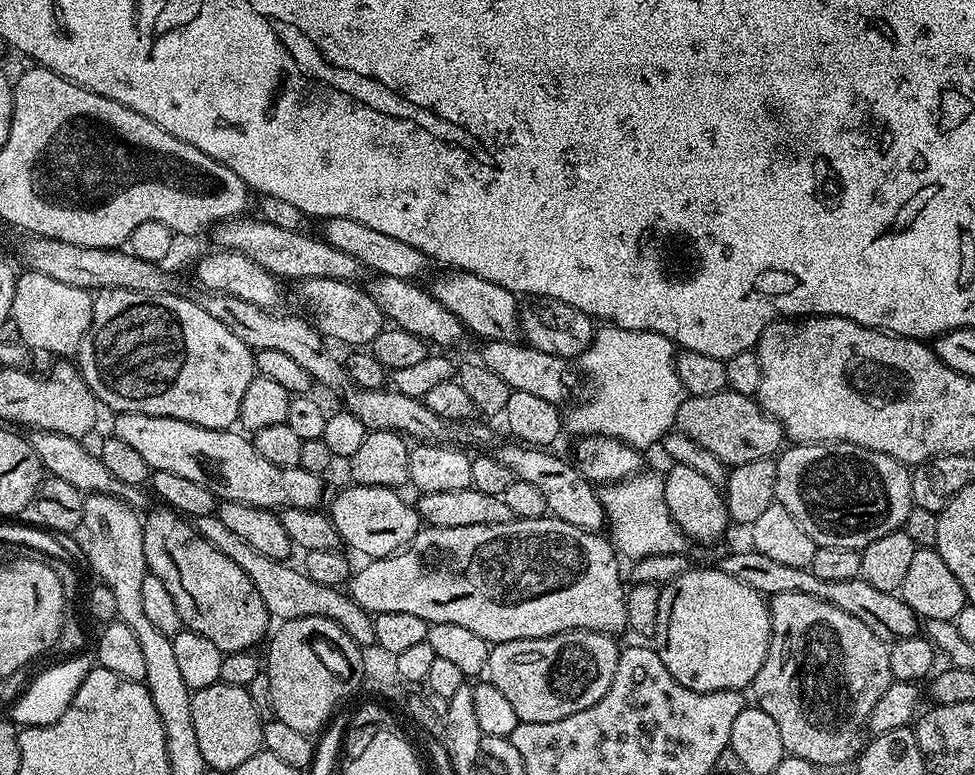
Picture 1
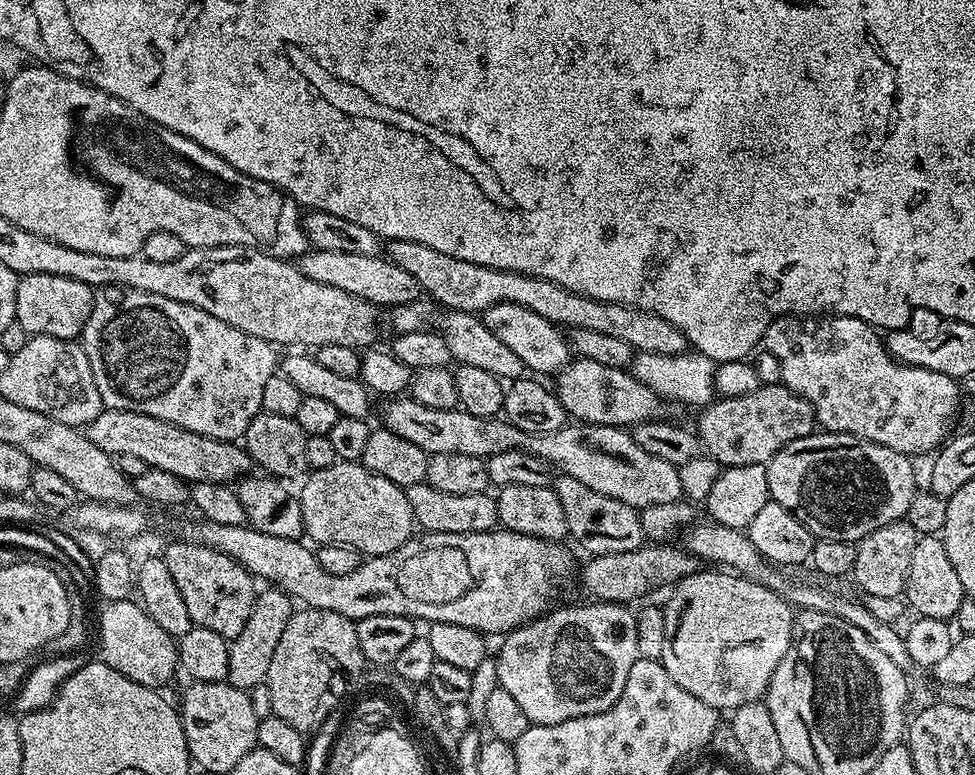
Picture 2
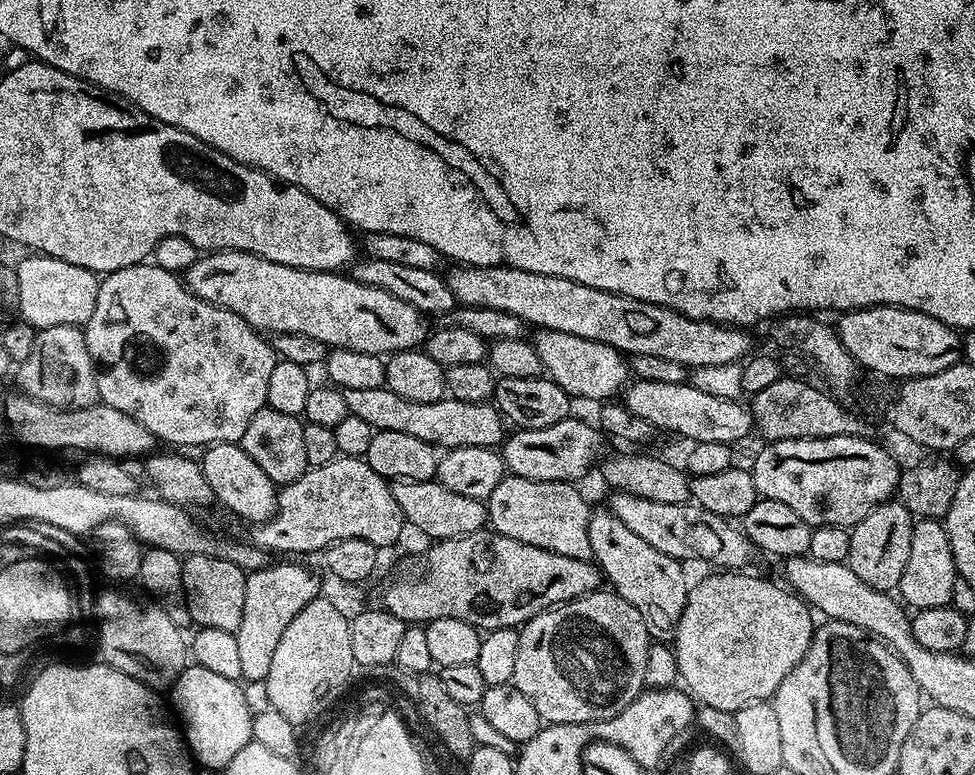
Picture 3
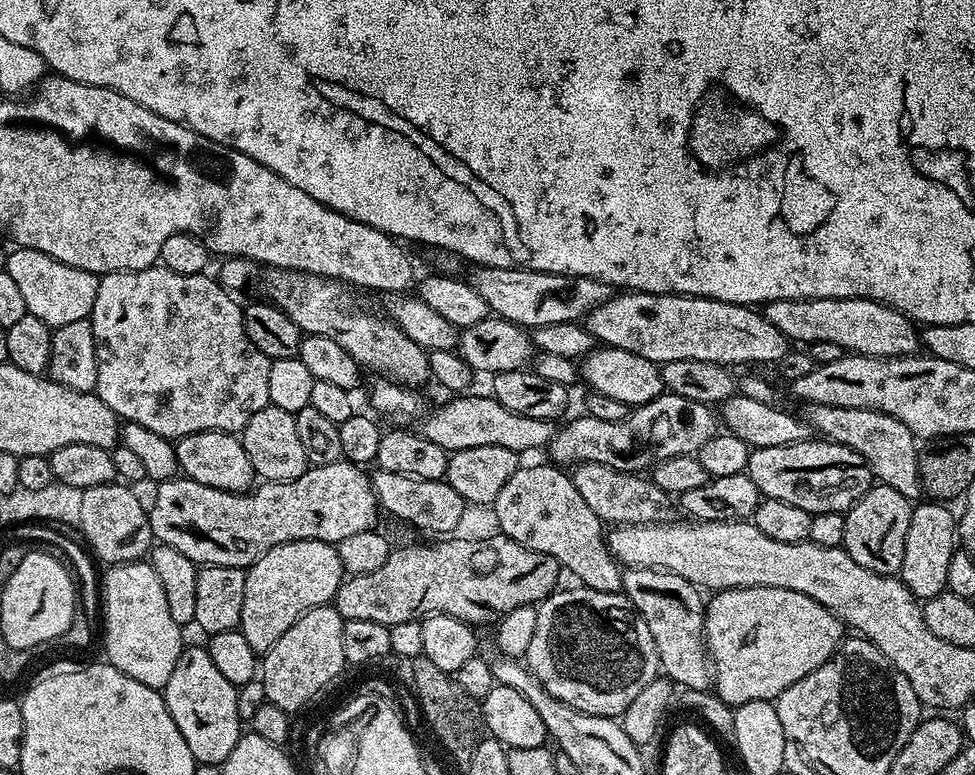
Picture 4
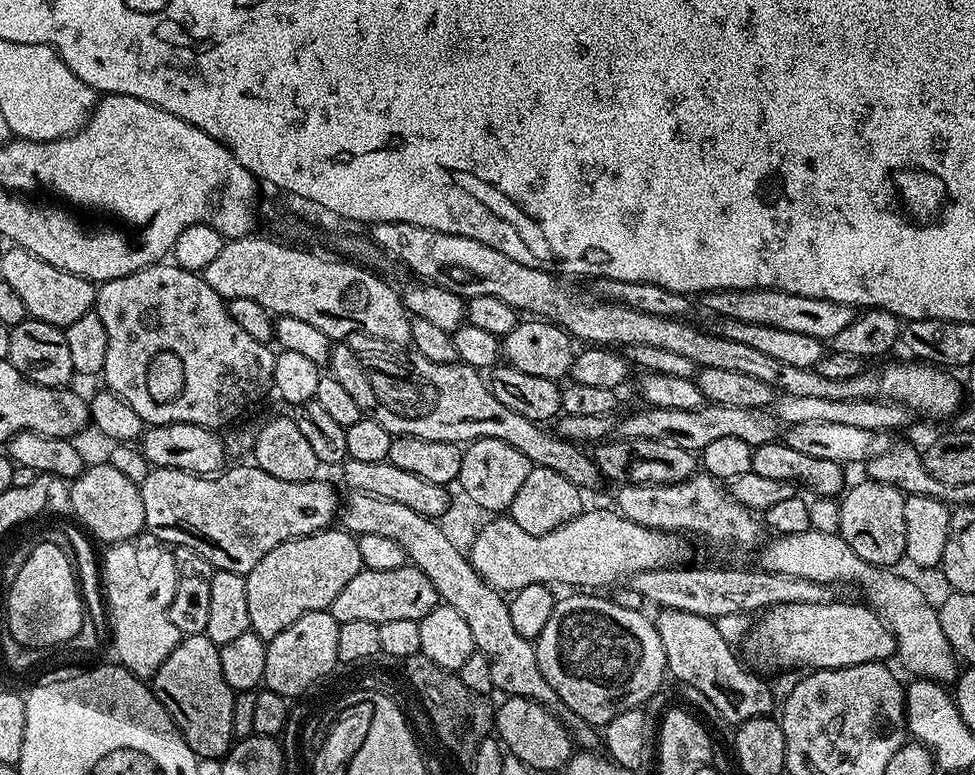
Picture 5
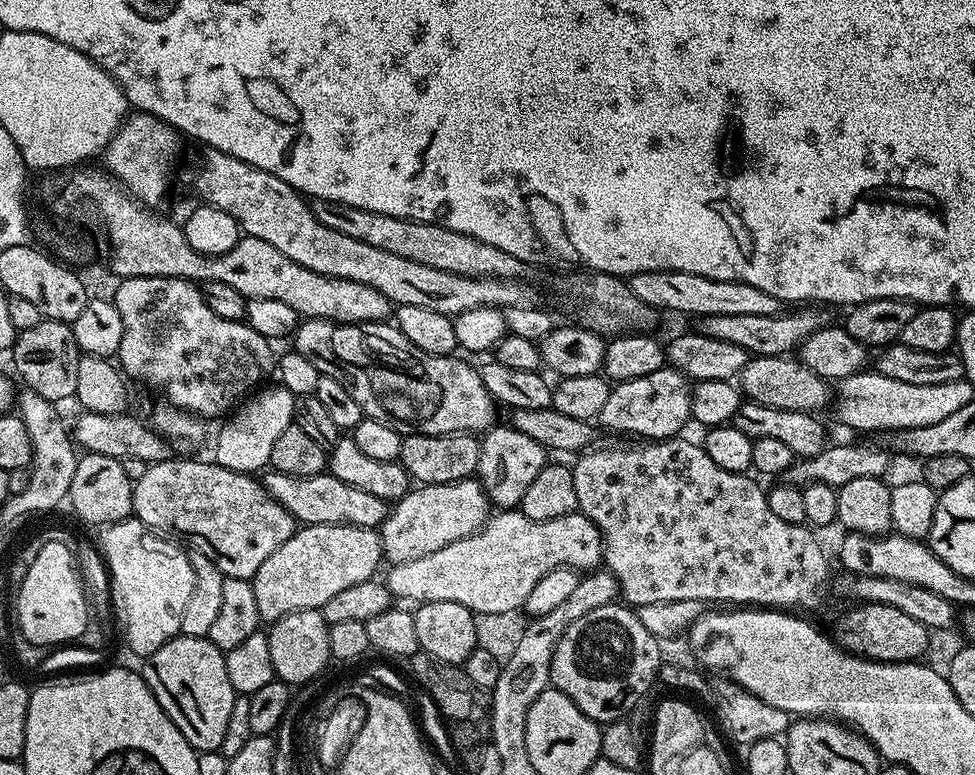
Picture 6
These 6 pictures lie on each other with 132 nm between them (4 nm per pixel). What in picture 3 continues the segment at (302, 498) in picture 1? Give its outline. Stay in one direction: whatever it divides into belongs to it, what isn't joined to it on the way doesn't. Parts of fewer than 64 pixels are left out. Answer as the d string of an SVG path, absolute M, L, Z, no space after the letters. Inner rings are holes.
M15 394L4 404L4 416L12 427L12 432L24 444L36 448L32 450L48 450L44 448L69 448L79 454L95 454L97 456L147 457L157 447L156 437L142 426L130 414L122 414L122 410L114 410L114 406L106 403L86 406L78 410L52 408L49 404L38 402L32 396Z

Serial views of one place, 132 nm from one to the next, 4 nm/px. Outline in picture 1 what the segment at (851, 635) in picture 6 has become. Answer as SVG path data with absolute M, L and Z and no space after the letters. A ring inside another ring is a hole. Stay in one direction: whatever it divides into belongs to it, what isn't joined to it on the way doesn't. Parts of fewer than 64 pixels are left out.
M689 567L687 572L660 588L654 647L662 658L662 666L666 666L666 670L670 670L670 674L682 686L695 692L740 692L747 689L768 657L772 637L769 607L769 601L759 592L738 582L738 578L720 571L719 567Z

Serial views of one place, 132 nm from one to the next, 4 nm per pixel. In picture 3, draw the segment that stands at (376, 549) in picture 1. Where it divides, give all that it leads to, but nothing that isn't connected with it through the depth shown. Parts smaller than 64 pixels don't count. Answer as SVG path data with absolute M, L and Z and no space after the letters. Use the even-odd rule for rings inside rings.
M340 456L326 462L326 466L309 468L298 478L298 482L290 482L279 489L276 498L276 512L264 524L257 524L251 529L251 543L264 549L265 553L272 552L316 552L323 553L334 542L346 538L362 538L370 542L377 550L385 550L406 529L406 521L398 502L394 502L392 485L382 479L374 470L370 470L367 459L354 456Z

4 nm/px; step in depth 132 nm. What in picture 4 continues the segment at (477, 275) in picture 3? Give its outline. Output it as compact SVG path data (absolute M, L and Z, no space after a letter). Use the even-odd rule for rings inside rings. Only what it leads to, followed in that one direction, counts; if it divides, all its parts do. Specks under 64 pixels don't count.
M621 291L614 294L602 306L598 306L586 317L588 333L601 345L630 350L630 354L638 354L650 362L661 366L670 362L678 362L682 358L694 358L698 362L714 362L725 366L736 364L768 364L775 365L782 354L790 351L790 342L764 317L763 311L746 304L718 302L701 296L677 296L670 292L633 292Z

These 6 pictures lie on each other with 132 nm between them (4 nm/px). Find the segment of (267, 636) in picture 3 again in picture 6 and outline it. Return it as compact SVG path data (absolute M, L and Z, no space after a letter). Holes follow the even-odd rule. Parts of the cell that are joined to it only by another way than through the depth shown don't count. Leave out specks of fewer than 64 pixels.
M306 524L297 527L296 533L286 538L286 542L282 542L282 546L278 546L278 550L274 550L266 562L262 562L251 578L261 621L275 622L298 610L323 609L324 604L334 598L334 594L347 590L349 586L358 586L358 582L373 579L383 560L384 551L377 529L349 524Z

